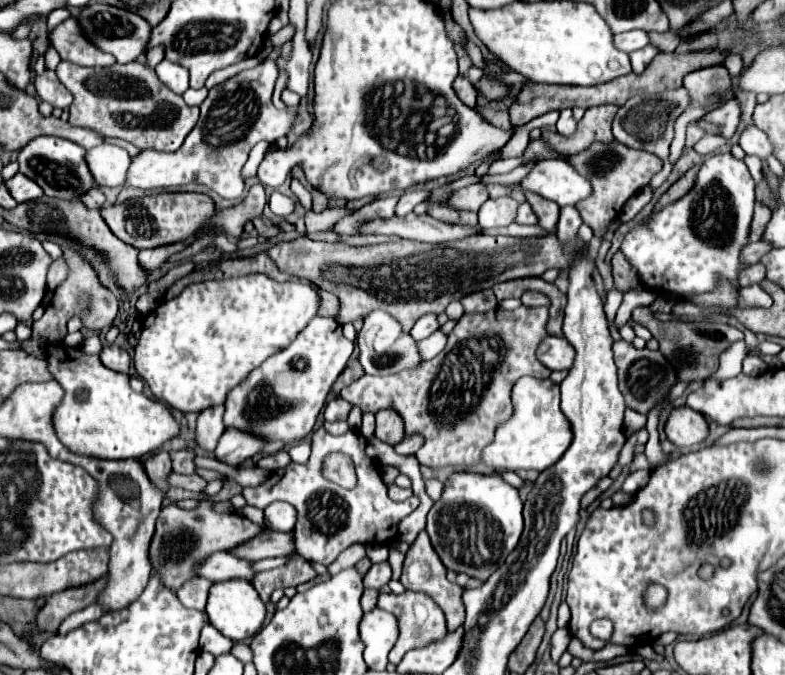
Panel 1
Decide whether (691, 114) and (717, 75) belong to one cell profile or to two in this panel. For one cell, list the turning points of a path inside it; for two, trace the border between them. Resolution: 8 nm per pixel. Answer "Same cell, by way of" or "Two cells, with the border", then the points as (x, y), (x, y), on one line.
Same cell, by way of (699, 94)

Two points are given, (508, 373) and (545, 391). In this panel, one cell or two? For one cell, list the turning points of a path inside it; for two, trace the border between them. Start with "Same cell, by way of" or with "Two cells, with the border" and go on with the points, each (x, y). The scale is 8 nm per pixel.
Two cells, with the border (483, 450), (495, 439), (498, 427), (503, 425), (513, 415), (511, 392), (518, 379), (525, 376), (537, 377), (538, 379), (550, 378)

